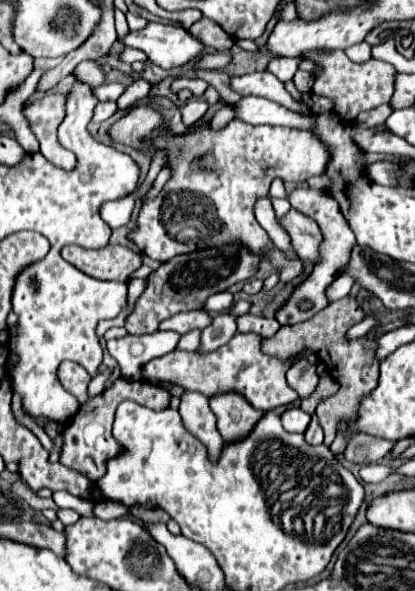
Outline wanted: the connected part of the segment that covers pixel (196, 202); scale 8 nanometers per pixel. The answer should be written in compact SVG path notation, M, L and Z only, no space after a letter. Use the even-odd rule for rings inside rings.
M144 103L126 111L108 129L114 143L134 147L150 159L154 159L156 153L164 153L164 167L170 169L170 179L162 191L154 199L148 199L146 195L142 197L136 229L128 233L128 239L138 253L164 263L174 255L240 241L264 259L270 257L272 265L278 267L280 281L286 283L298 277L302 273L302 261L288 261L284 253L274 247L266 231L254 219L252 209L260 197L268 195L272 179L306 181L312 175L324 173L330 149L308 131L294 127L248 125L240 119L230 121L220 131L214 131L212 127L188 135L172 135L170 131L164 131L154 139L146 139L160 127L164 127L164 117L150 103ZM200 151L212 151L212 155L200 155Z

